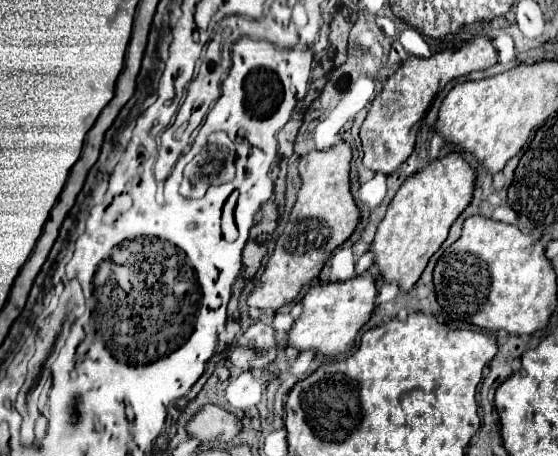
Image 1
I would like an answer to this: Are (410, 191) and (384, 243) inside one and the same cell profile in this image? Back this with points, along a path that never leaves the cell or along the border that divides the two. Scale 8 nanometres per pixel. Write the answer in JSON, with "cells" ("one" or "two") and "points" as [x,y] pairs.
{"cells":"one","points":[[389,215]]}

